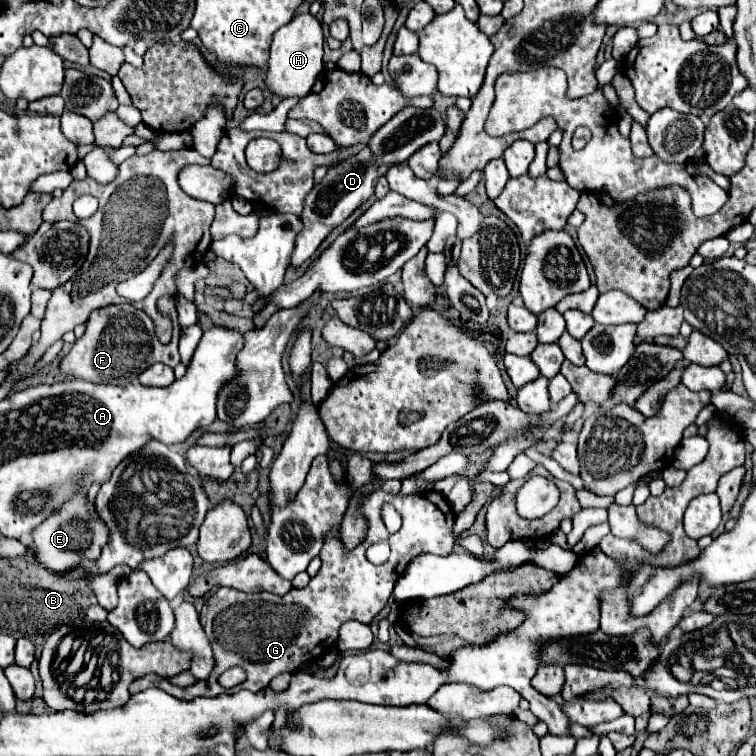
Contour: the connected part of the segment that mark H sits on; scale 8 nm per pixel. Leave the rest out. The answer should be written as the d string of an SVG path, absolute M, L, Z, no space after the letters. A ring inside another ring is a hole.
M312 13L296 15L288 25L278 29L270 47L270 63L266 73L266 85L274 95L280 97L304 97L310 93L316 77L324 69L324 31L322 23Z

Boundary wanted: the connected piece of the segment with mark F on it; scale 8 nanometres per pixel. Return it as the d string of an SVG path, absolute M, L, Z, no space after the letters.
M160 297L158 311L172 319L170 343L162 343L156 335L152 317L148 317L144 311L136 309L130 303L108 305L92 311L86 321L86 333L80 339L76 339L72 351L60 361L60 371L70 377L92 381L92 383L128 385L128 383L134 383L138 375L154 363L176 367L180 363L180 353L178 353L180 325L176 319L176 299Z

